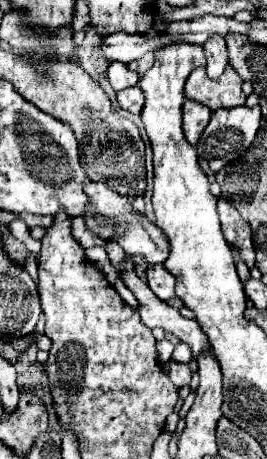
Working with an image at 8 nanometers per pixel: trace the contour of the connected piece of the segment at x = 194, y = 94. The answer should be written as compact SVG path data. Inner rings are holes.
M231 64L219 80L211 80L205 74L205 68L195 68L185 82L185 98L201 102L209 110L243 106L245 96L241 92L241 84L243 78L235 72L235 68L231 68Z

